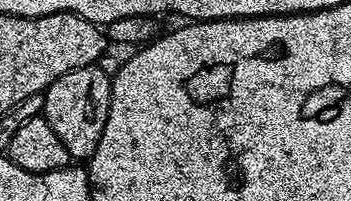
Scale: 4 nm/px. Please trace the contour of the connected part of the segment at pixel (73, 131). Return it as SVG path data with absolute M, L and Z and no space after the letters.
M90 66L71 70L63 74L44 91L45 120L55 130L59 142L67 146L67 154L74 161L87 162L95 154L99 146L99 138L103 138L103 126L107 126L109 107L113 101L113 85L110 73L104 72L101 66Z

